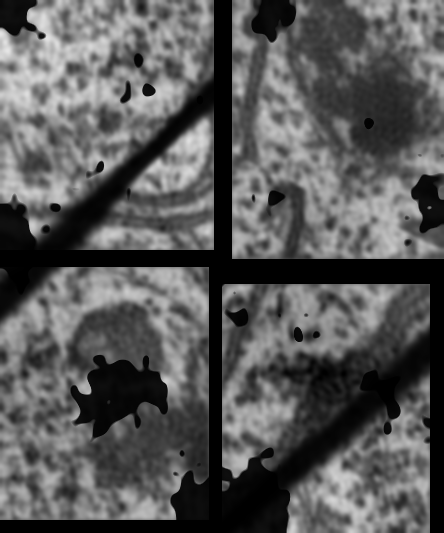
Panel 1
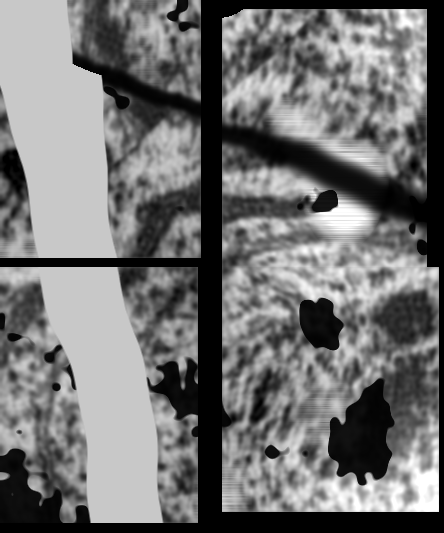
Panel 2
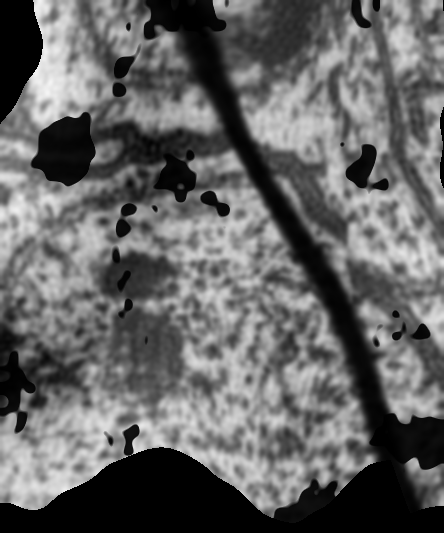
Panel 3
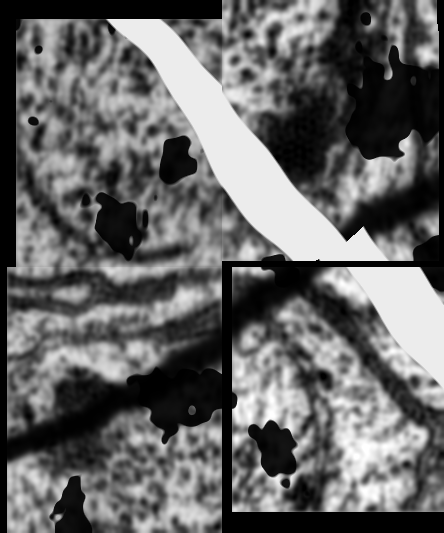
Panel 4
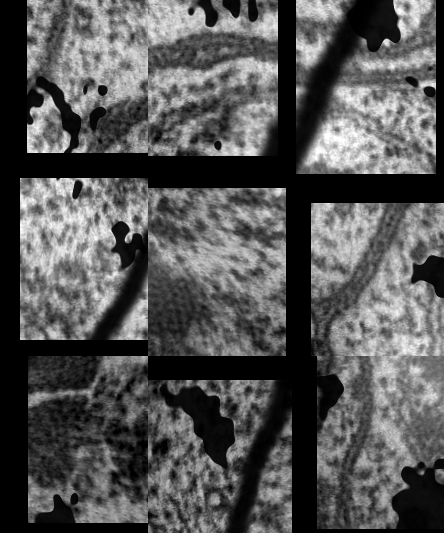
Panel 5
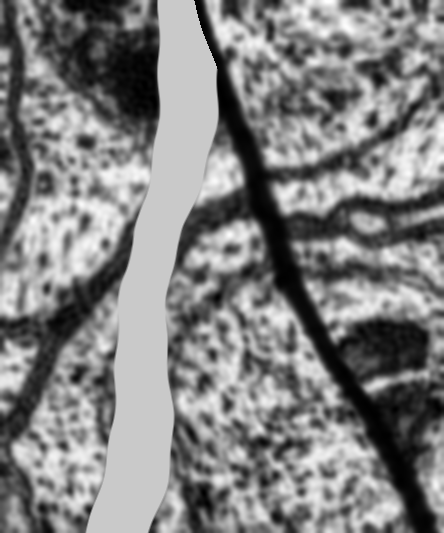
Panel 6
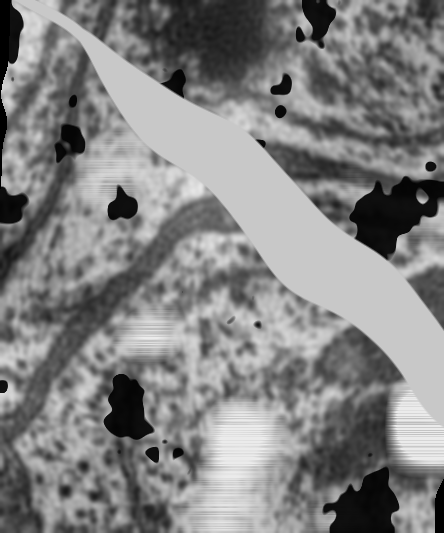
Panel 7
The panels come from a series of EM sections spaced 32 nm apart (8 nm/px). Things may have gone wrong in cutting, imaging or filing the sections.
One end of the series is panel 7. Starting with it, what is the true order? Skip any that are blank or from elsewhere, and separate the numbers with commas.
7, 1, 4, 6, 5, 3, 2

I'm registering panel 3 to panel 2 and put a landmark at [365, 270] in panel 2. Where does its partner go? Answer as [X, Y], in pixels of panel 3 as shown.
[178, 239]

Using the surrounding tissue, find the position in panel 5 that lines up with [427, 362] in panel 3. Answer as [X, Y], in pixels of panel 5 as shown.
[374, 267]

